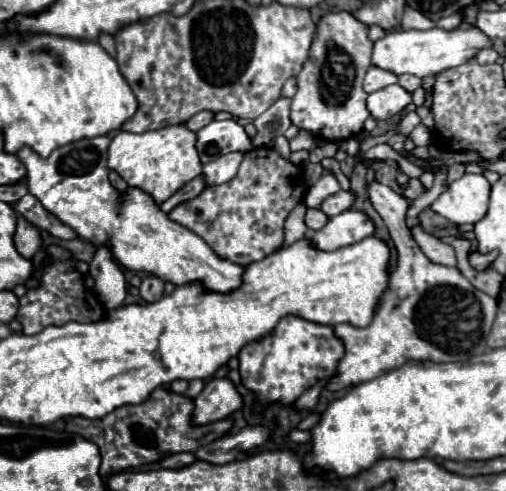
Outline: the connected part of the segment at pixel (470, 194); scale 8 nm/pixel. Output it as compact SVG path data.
M464 173L460 179L448 185L448 189L430 205L430 209L454 225L474 225L486 215L488 197L488 179L484 175Z

